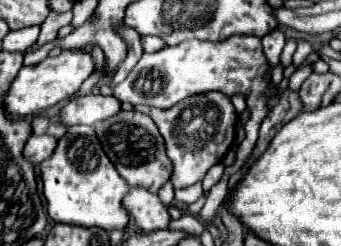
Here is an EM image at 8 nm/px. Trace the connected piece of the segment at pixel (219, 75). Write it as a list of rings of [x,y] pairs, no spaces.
[[[230,35],[226,41],[200,41],[190,39],[176,47],[164,47],[156,53],[144,53],[136,67],[128,73],[128,77],[114,87],[114,97],[120,101],[128,101],[134,105],[150,105],[150,107],[174,107],[176,103],[184,101],[186,97],[220,91],[228,97],[240,93],[246,97],[246,107],[250,111],[250,119],[246,121],[246,137],[238,147],[236,163],[226,167],[221,180],[211,188],[206,202],[200,212],[203,223],[210,223],[218,214],[218,207],[225,199],[228,192],[228,181],[234,173],[238,173],[244,163],[250,159],[250,153],[258,139],[258,129],[264,117],[270,111],[268,99],[278,93],[276,87],[272,87],[270,79],[266,79],[270,65],[264,57],[260,37],[254,35]]]

